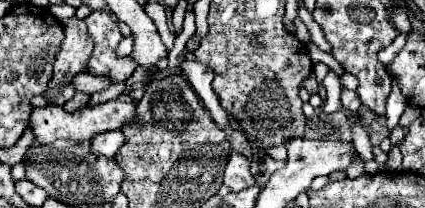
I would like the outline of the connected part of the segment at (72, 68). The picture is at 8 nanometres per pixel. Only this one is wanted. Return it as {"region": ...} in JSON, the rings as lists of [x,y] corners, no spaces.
{"region":[[[73,16],[63,24],[63,30],[65,30],[65,40],[55,58],[53,78],[47,90],[71,82],[71,78],[79,72],[87,72],[87,62],[93,50],[93,42],[89,40],[89,32],[83,20]]]}

